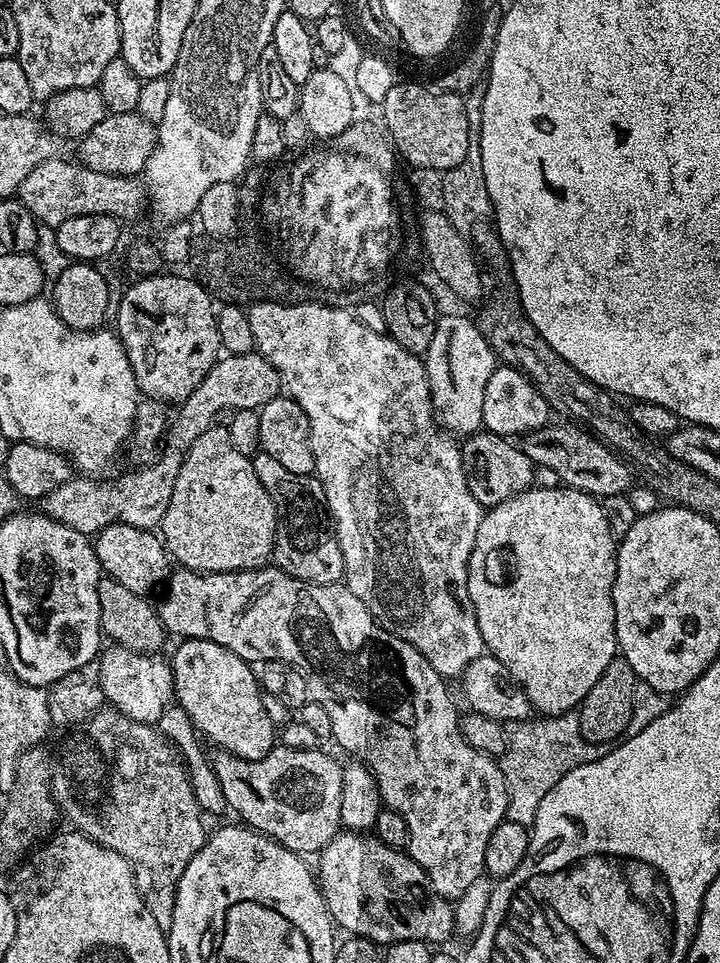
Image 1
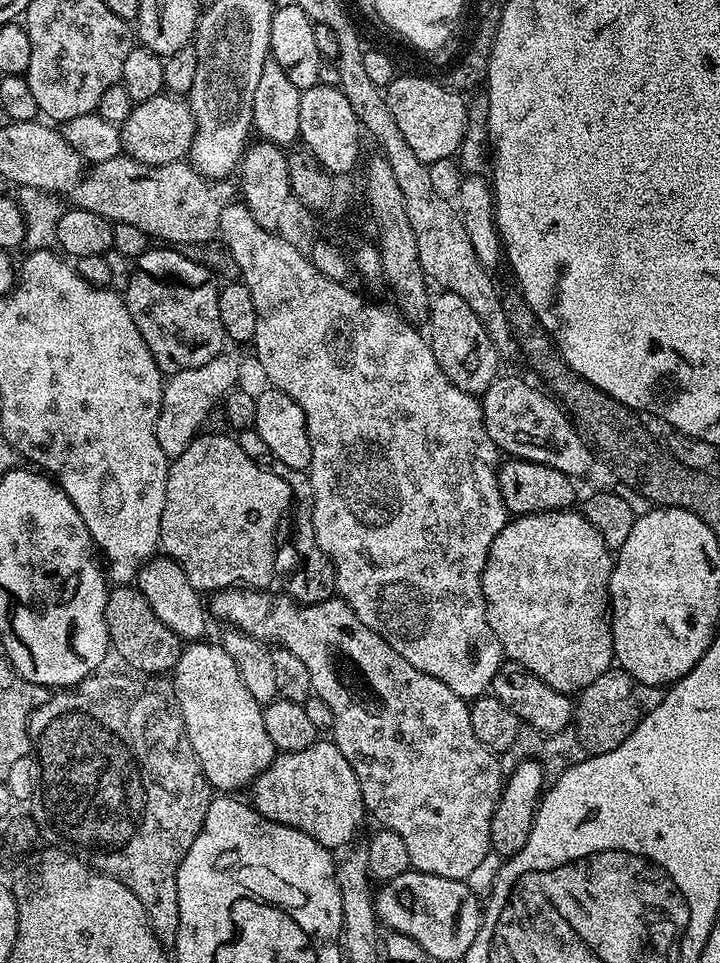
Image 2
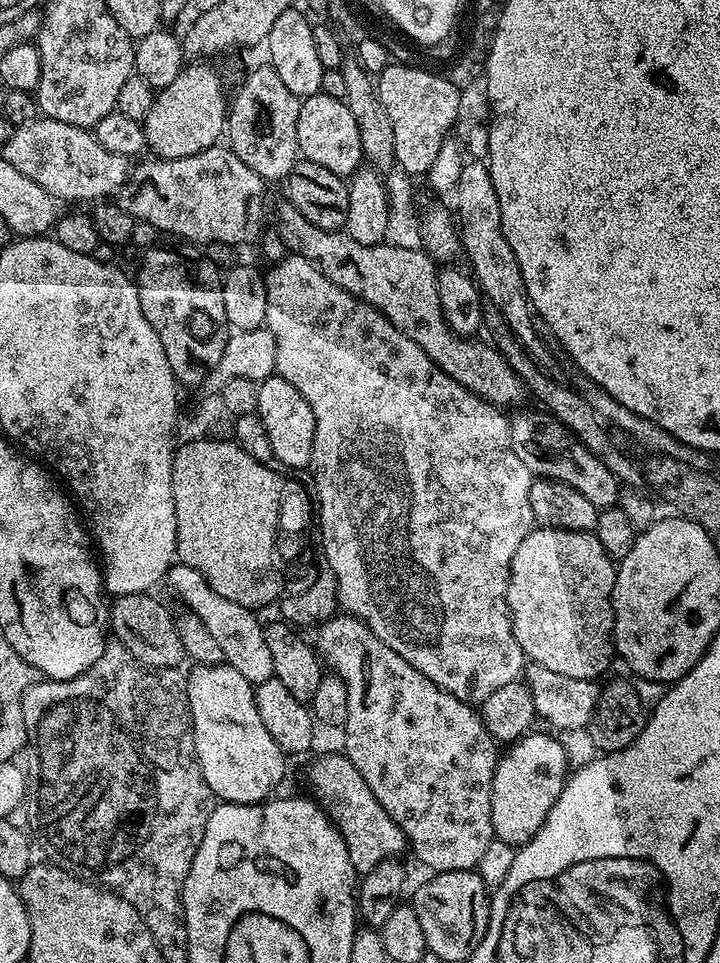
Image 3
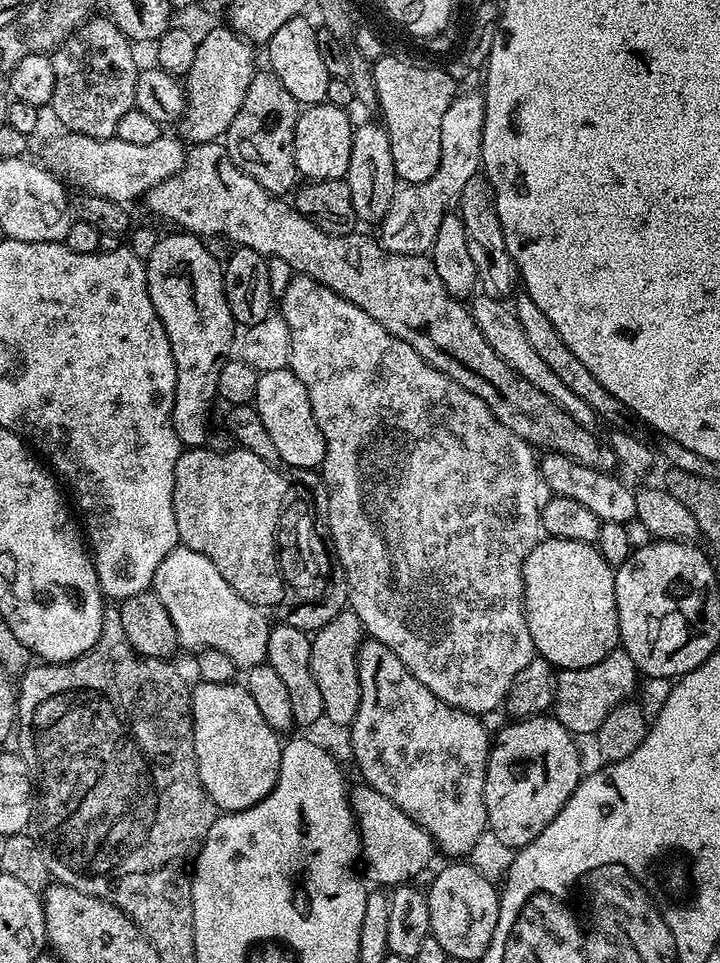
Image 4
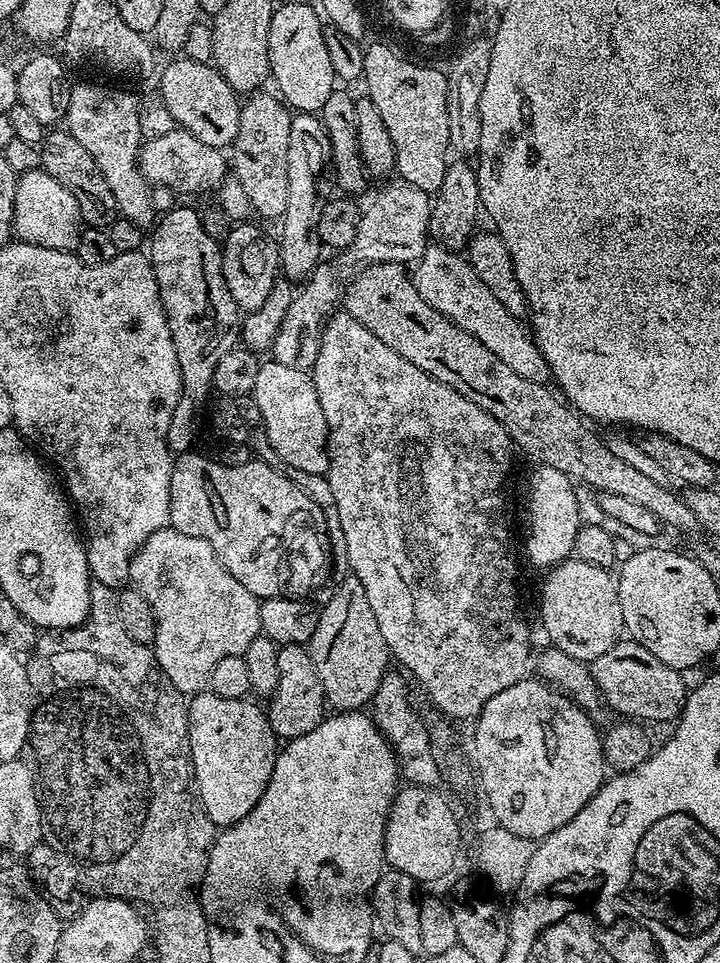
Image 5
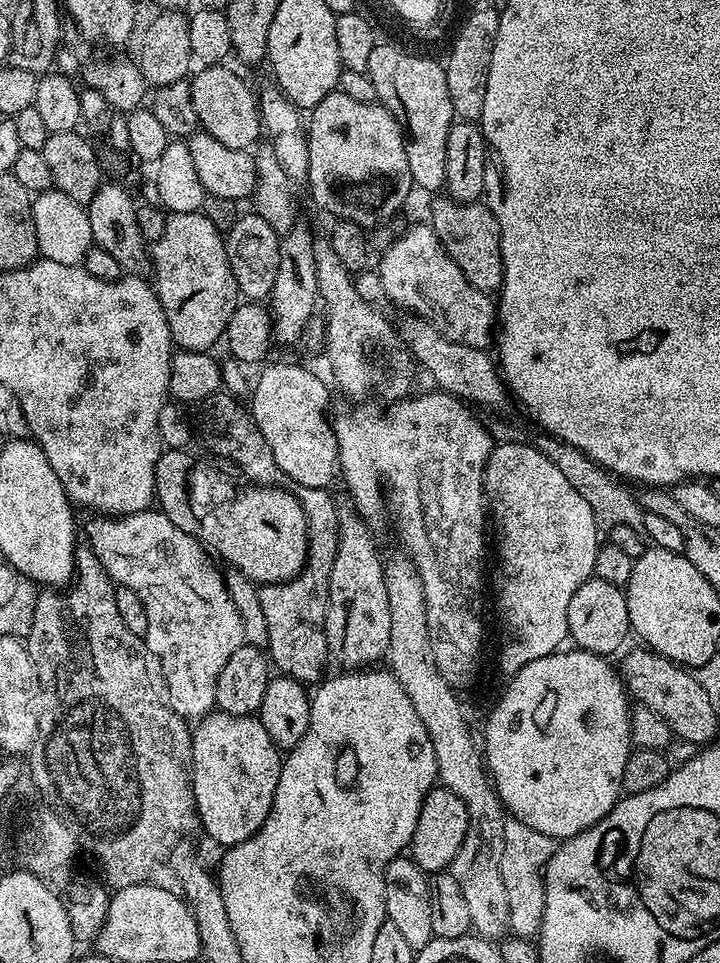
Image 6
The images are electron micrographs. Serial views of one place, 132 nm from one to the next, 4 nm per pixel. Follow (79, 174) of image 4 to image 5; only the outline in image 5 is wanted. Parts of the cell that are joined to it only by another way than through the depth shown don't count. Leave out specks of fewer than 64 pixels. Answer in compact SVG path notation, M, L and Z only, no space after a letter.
M177 126L170 134L162 134L162 138L143 141L140 149L140 172L149 185L171 188L177 194L208 192L211 188L212 191L219 189L224 183L230 172L230 164L221 149L206 146L206 142L198 142L194 134Z

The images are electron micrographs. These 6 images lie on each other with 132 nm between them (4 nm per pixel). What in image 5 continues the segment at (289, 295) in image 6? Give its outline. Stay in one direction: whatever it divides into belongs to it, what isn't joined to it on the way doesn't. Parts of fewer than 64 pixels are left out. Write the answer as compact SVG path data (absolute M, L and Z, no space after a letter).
M296 112L290 122L290 154L286 166L288 196L286 214L282 217L284 233L278 236L280 267L283 275L293 282L303 281L312 275L322 260L322 245L316 237L316 223L322 207L320 175L327 168L329 171L333 160L334 140L325 128L323 119L311 112Z

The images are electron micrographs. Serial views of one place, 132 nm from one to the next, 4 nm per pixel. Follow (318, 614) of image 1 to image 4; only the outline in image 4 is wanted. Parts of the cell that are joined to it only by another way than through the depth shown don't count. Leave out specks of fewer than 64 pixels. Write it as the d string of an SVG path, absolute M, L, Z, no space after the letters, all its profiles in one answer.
M371 638L361 643L356 657L358 658L358 676L360 682L360 701L358 714L353 718L352 756L360 767L359 779L369 784L378 794L386 794L398 810L402 810L418 826L422 826L432 835L437 849L445 852L448 858L464 858L473 850L484 832L488 831L486 818L486 766L490 732L484 729L484 720L461 708L450 706L426 690L414 674L382 642Z

